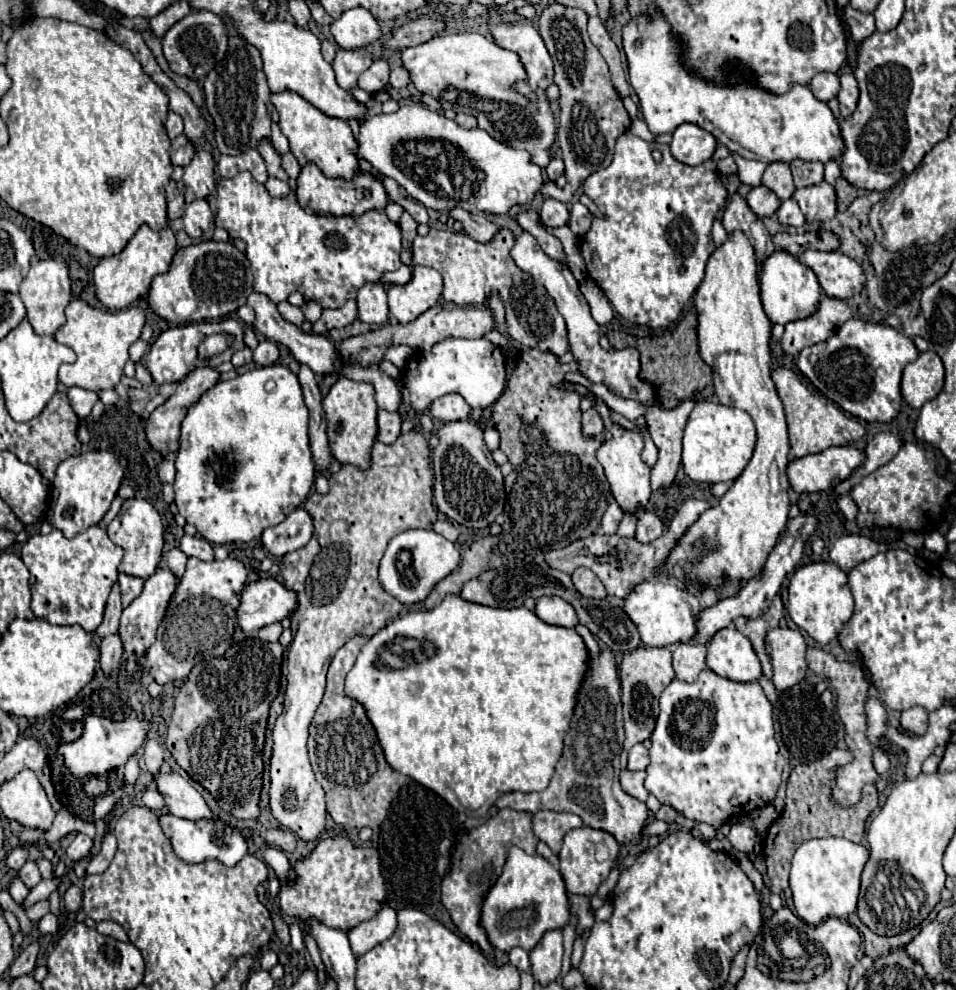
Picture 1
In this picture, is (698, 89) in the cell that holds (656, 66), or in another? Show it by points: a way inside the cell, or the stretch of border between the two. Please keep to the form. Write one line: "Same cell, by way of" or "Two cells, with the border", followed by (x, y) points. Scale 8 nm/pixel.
Same cell, by way of (671, 101)

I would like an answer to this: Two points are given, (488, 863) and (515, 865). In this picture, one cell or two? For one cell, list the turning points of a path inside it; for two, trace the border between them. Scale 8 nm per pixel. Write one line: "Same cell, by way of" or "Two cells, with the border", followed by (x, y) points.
Two cells, with the border (481, 917), (485, 895), (488, 895), (497, 879), (502, 875), (504, 864), (512, 846), (519, 846), (528, 854), (536, 853)

